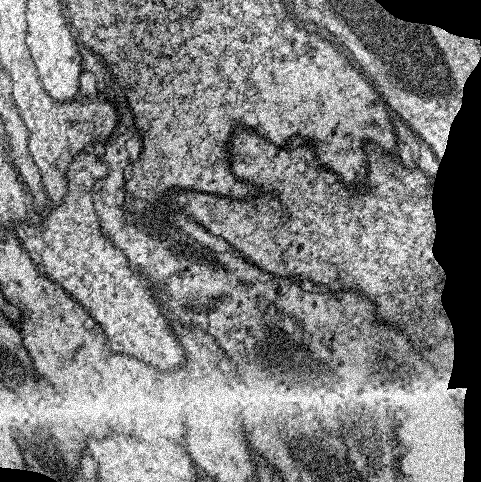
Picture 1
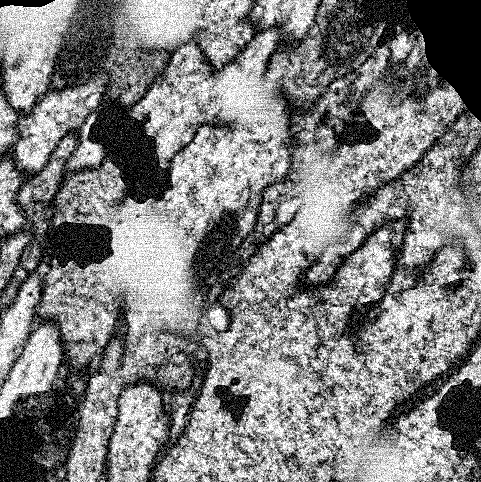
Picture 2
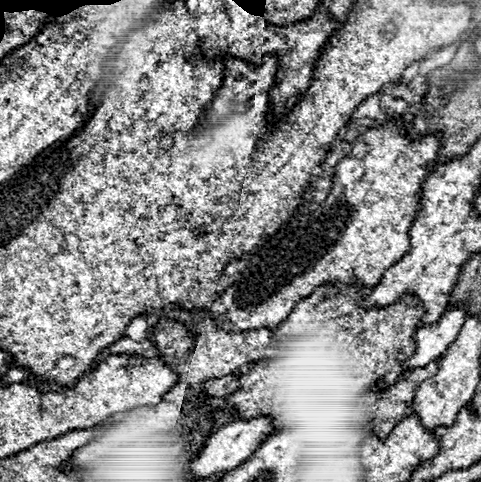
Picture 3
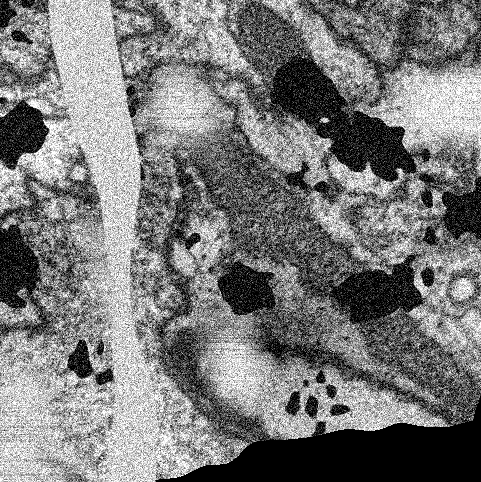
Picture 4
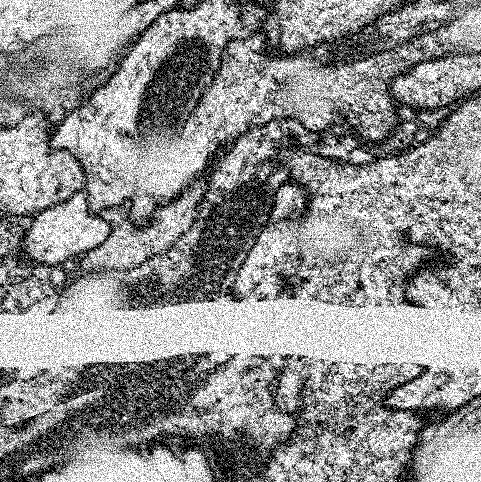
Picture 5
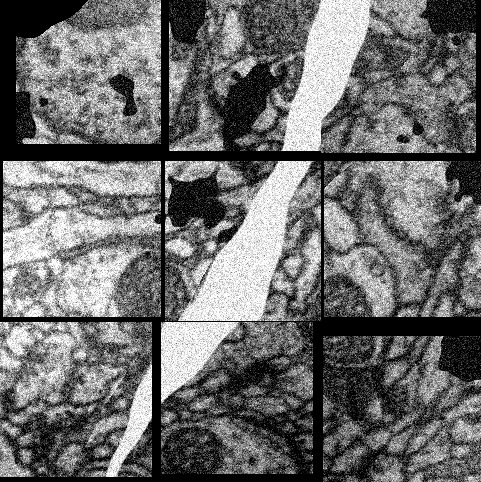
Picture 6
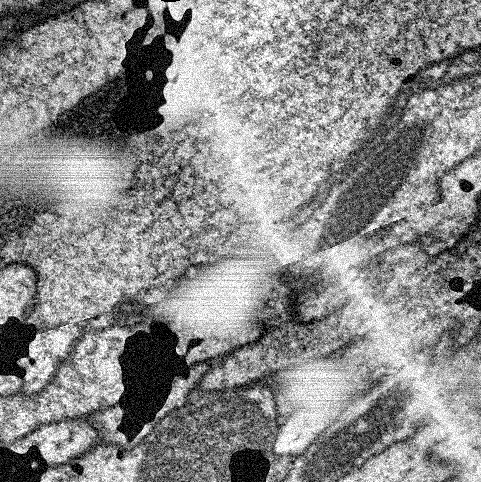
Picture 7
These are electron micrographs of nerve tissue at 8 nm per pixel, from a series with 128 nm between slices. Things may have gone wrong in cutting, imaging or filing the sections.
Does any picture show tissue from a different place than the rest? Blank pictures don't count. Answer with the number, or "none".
6

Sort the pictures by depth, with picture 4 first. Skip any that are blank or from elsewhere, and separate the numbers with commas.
4, 5, 1, 2, 3, 7

